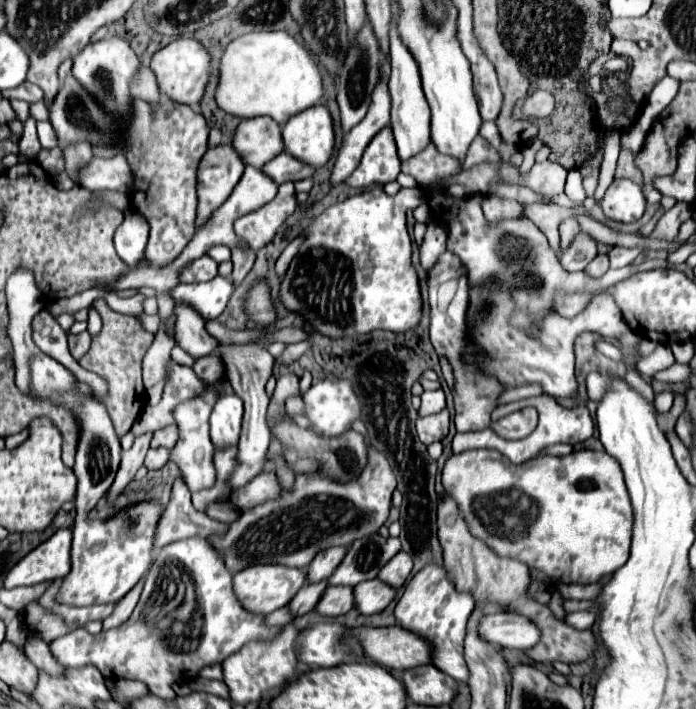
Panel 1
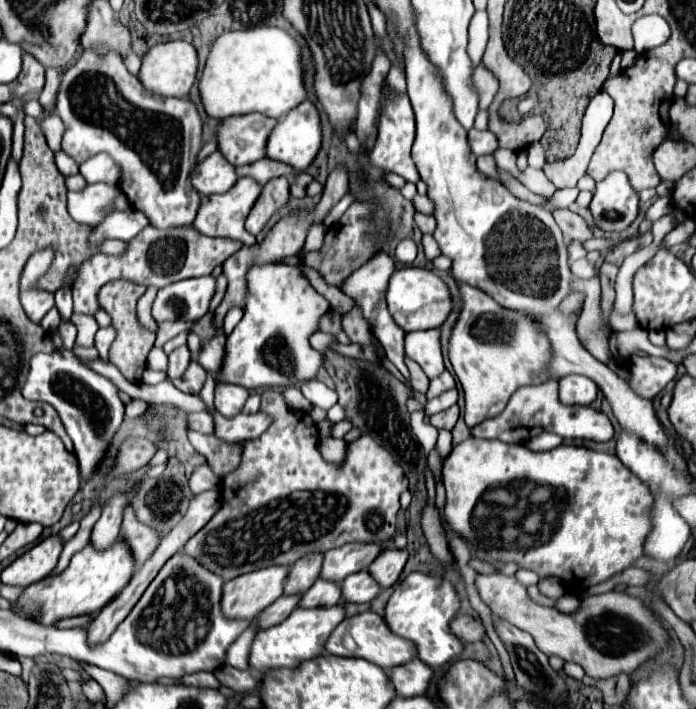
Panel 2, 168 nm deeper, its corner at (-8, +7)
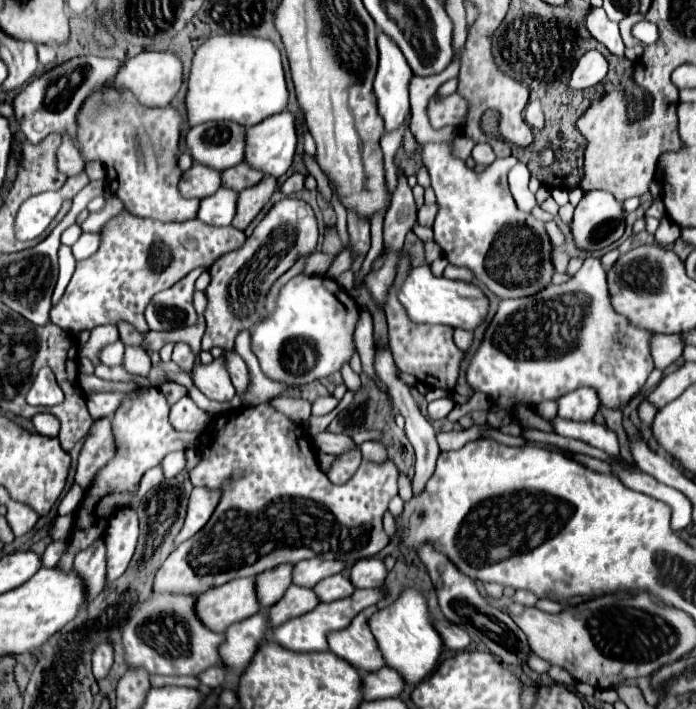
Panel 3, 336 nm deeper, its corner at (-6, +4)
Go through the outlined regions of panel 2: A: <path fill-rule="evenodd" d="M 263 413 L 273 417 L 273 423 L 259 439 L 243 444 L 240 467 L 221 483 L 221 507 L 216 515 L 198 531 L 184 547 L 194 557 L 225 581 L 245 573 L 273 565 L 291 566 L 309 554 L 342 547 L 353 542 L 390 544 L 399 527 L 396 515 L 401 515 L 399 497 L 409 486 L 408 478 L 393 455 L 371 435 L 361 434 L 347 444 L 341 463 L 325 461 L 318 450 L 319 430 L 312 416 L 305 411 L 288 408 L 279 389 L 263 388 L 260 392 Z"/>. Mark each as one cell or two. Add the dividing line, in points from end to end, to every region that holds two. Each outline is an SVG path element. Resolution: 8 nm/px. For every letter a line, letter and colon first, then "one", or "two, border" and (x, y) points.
A: one

